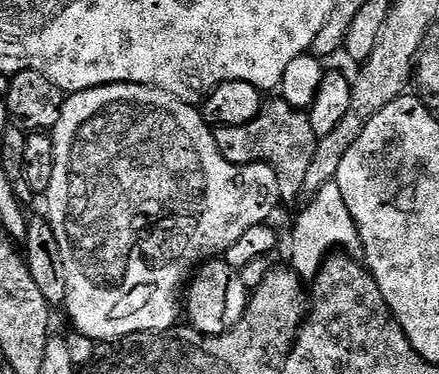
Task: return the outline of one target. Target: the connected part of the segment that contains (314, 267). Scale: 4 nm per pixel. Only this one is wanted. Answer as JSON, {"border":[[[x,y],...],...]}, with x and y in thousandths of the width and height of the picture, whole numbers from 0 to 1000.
{"border":[[[768,487],[740,489],[704,540],[670,596],[656,693],[658,711],[667,714],[690,751],[711,751],[722,741],[745,682],[772,666],[788,676],[815,676],[825,666],[811,591],[802,591],[802,570],[793,570],[793,548],[784,548],[784,527],[774,519]]]}

